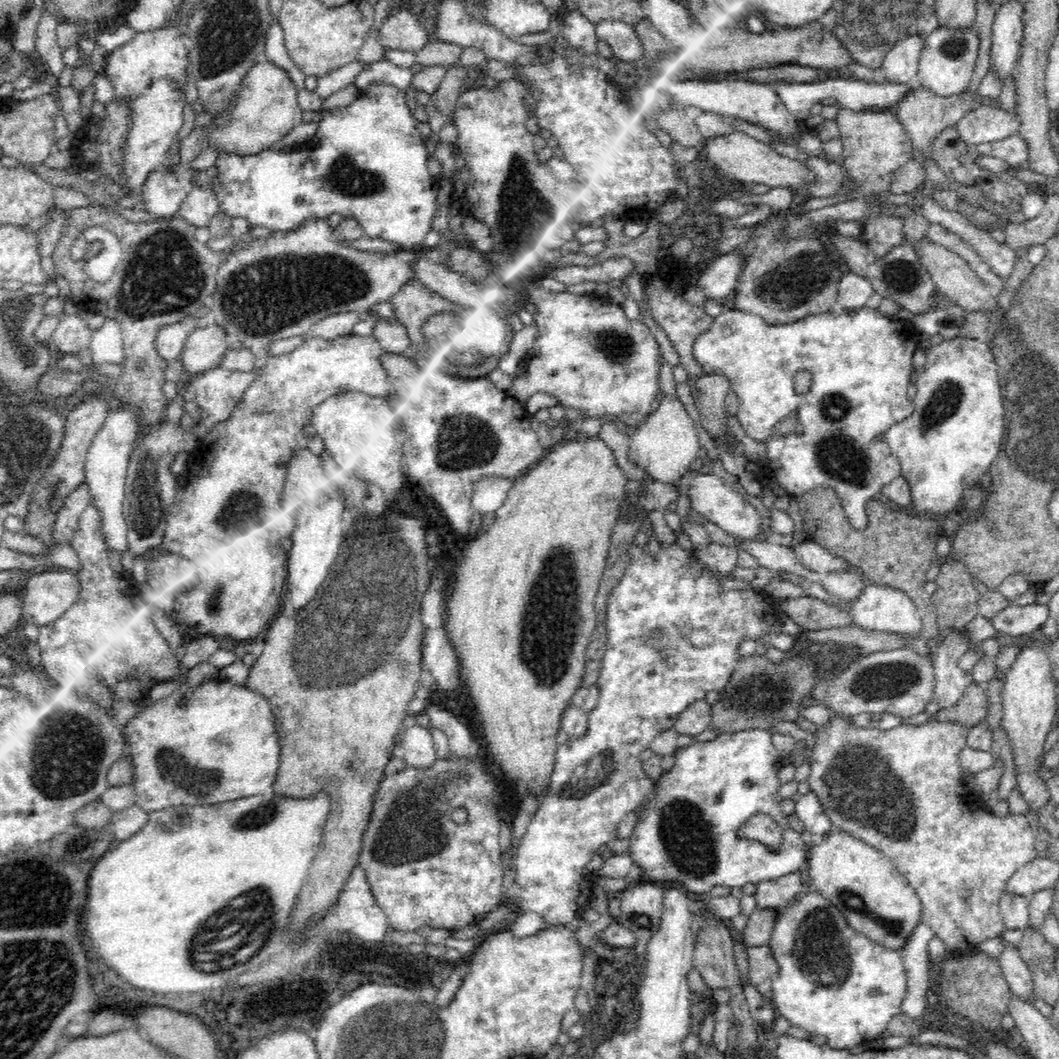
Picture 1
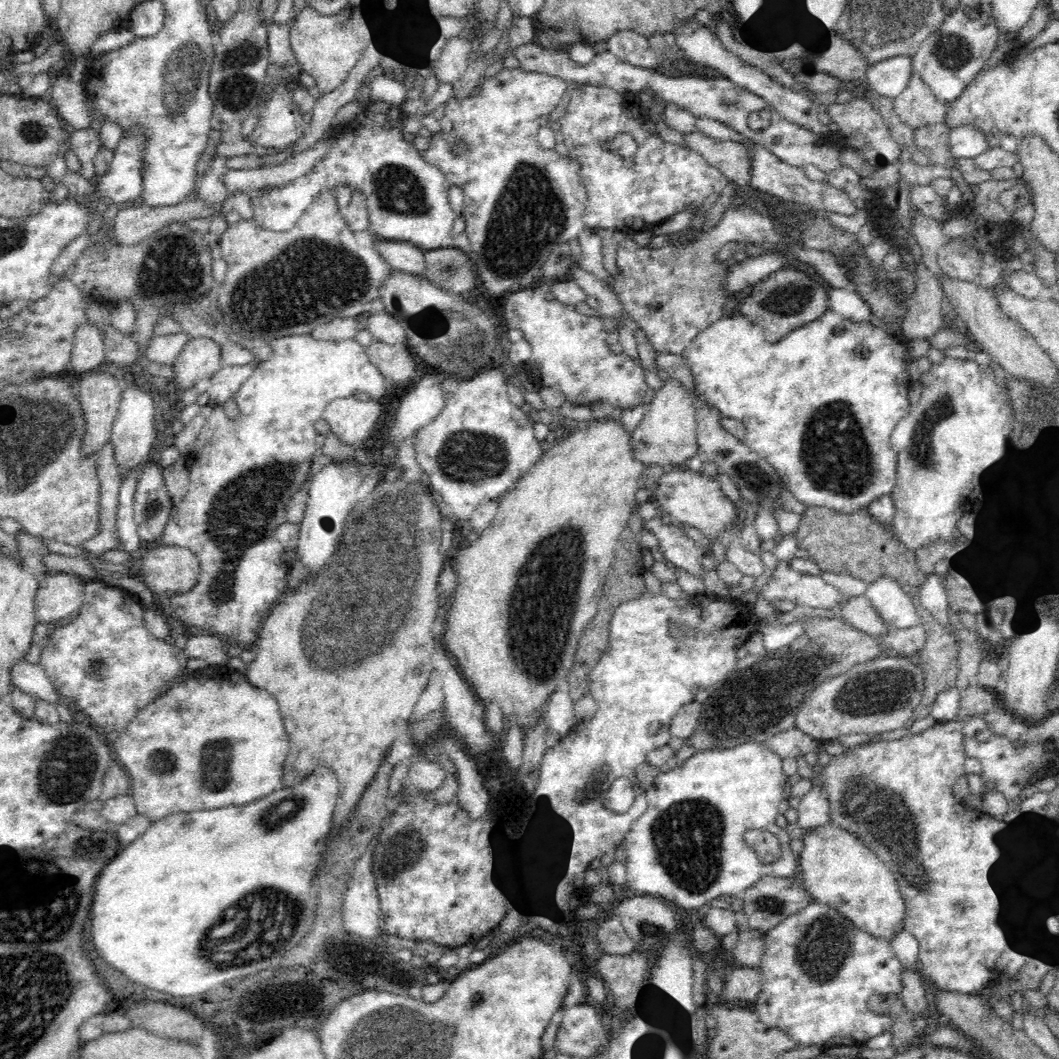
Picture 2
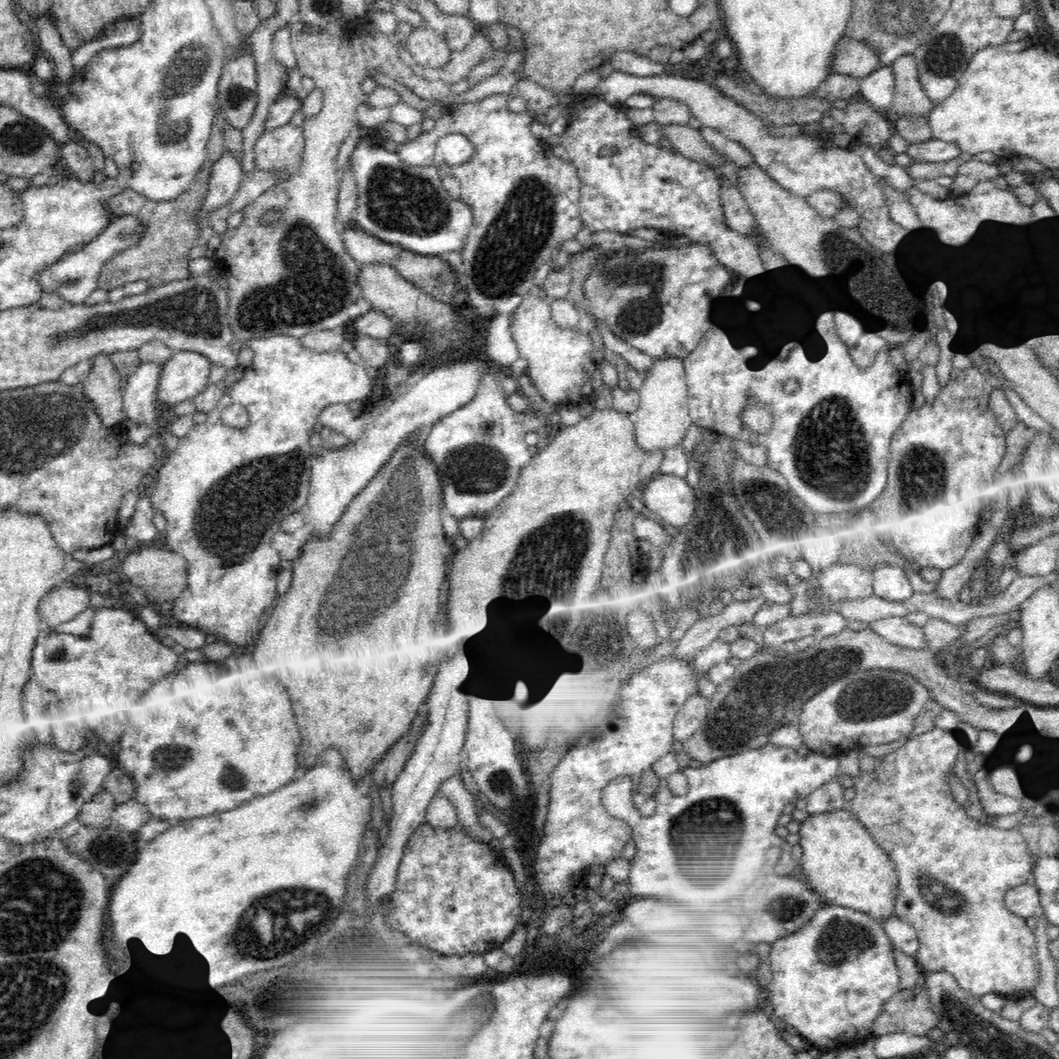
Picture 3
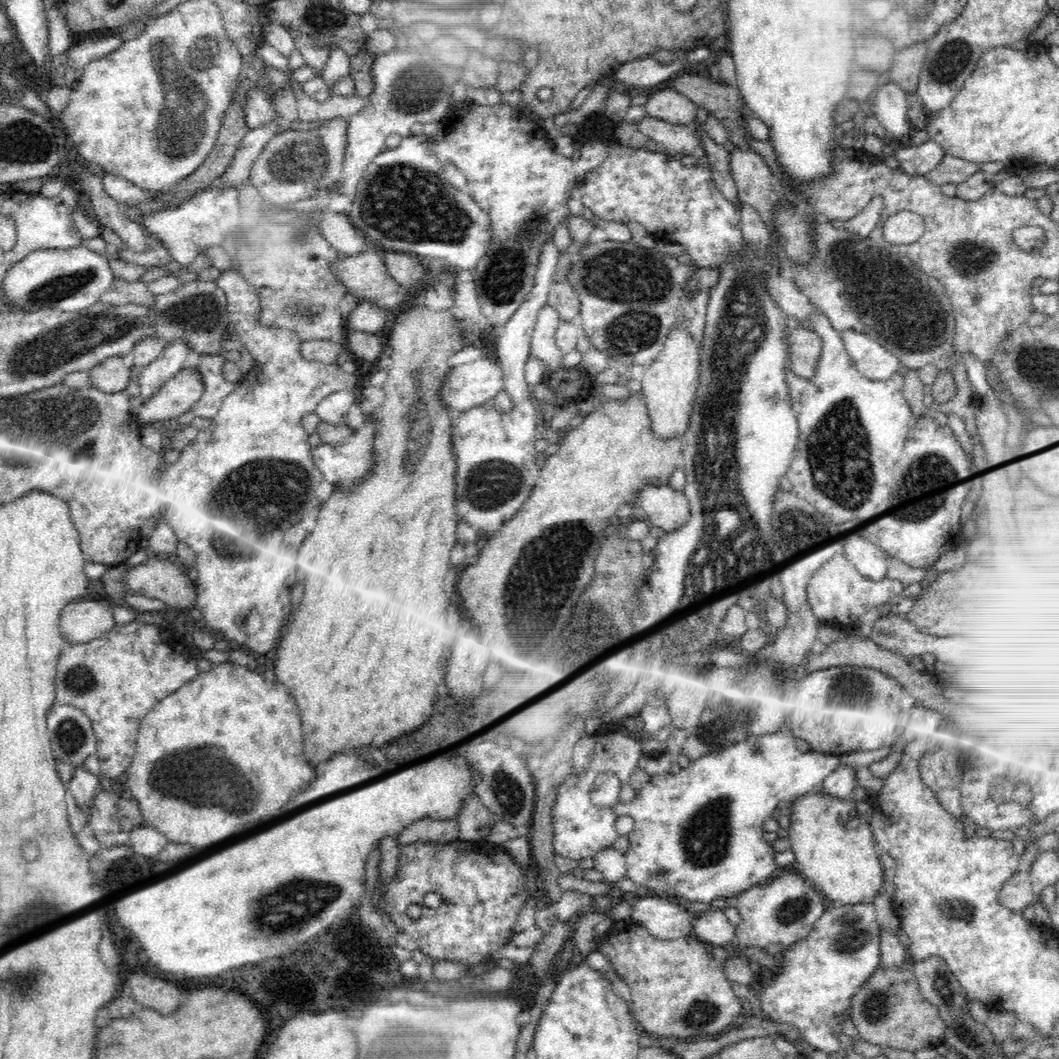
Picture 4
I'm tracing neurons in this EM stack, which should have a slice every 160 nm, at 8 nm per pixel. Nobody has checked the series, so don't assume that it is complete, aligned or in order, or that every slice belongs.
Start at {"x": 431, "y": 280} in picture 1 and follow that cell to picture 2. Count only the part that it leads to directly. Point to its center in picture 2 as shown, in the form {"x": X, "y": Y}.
{"x": 402, "y": 257}

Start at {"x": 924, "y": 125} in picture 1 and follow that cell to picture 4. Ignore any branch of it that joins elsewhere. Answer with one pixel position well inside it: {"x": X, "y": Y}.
{"x": 906, "y": 68}

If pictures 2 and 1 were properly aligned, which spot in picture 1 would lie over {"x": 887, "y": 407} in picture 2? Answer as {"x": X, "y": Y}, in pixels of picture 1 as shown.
{"x": 891, "y": 403}

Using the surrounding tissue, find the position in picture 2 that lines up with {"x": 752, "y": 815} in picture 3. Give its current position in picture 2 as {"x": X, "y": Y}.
{"x": 746, "y": 817}

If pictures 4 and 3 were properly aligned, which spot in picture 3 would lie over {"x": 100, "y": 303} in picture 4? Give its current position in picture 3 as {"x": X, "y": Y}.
{"x": 98, "y": 304}

